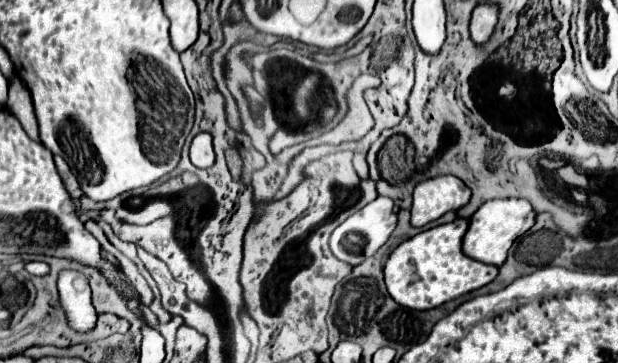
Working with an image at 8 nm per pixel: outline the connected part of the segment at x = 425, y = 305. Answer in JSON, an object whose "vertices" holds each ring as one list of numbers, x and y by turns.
{"vertices":[[458,218,456,222,430,228,408,238,390,254,384,268,384,278,390,296,400,306,412,310,430,310,462,294,478,290,496,278,496,266,476,262,462,252,462,240,468,230,468,224,470,222,466,218]]}

